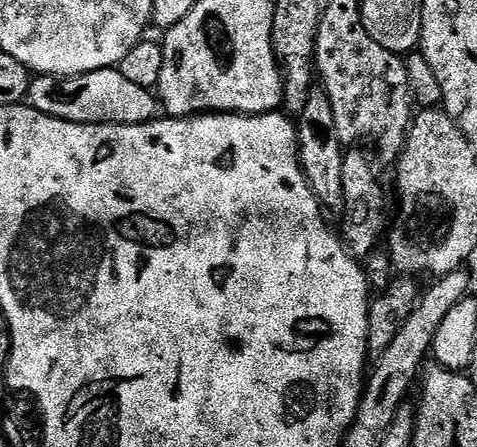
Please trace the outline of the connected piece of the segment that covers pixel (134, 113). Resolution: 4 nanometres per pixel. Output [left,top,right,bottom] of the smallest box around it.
[28,68,159,125]

